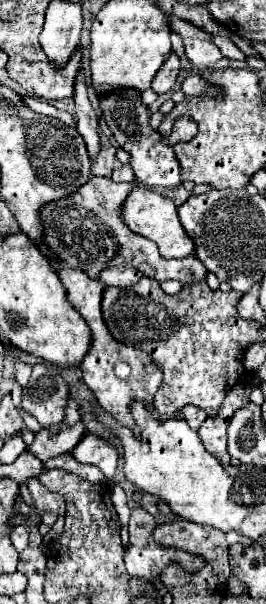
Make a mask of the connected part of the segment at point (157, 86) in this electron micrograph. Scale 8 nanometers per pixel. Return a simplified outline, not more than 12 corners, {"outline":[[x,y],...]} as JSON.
{"outline":[[172,53],[152,81],[152,91],[168,93],[176,83],[180,61]]}

